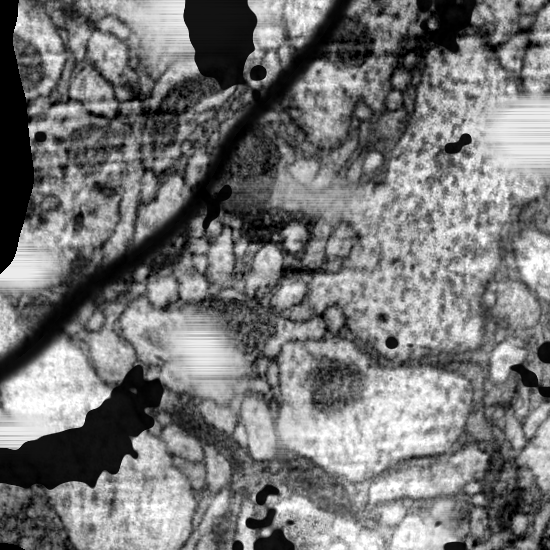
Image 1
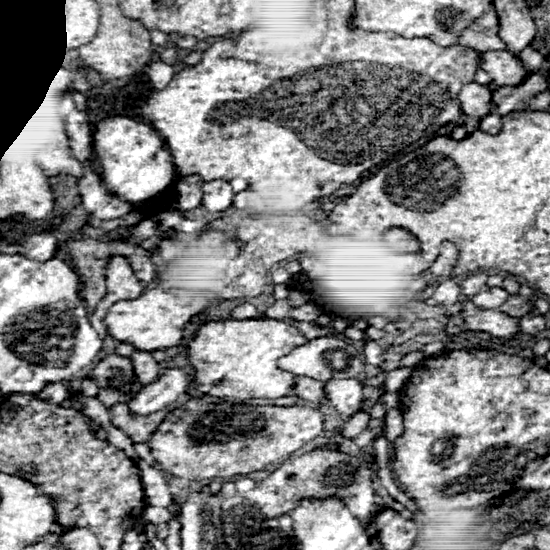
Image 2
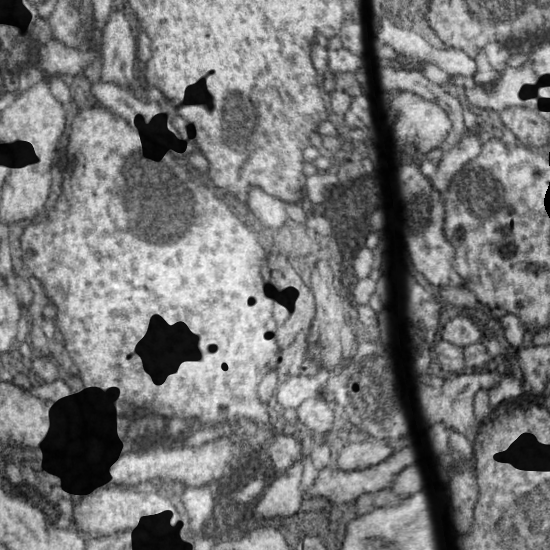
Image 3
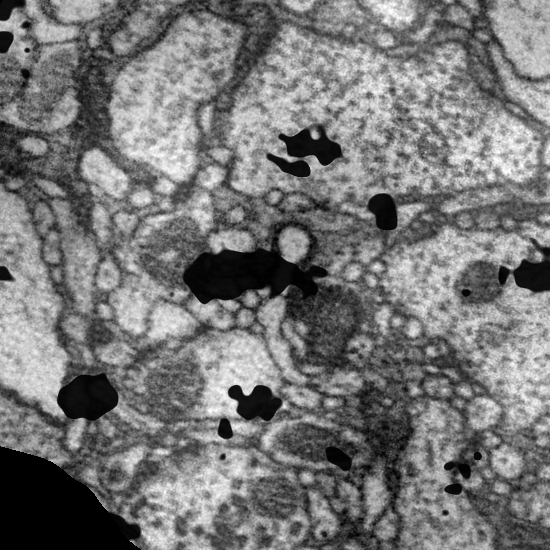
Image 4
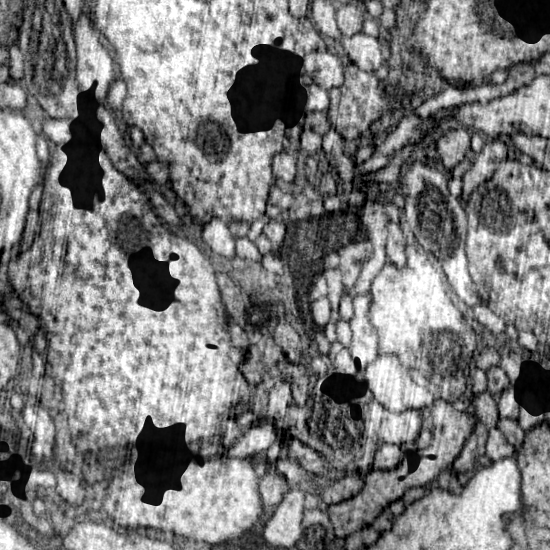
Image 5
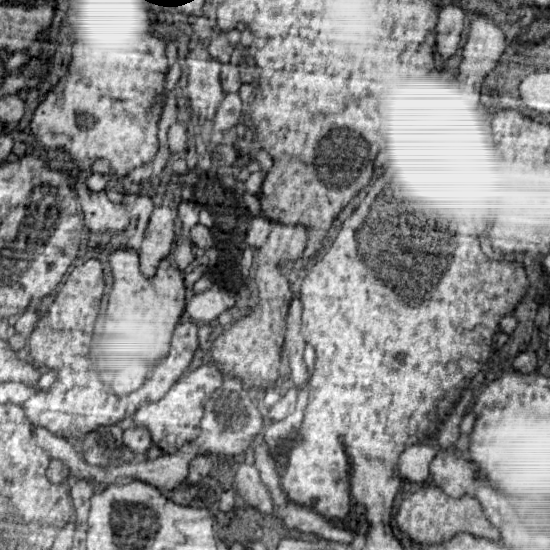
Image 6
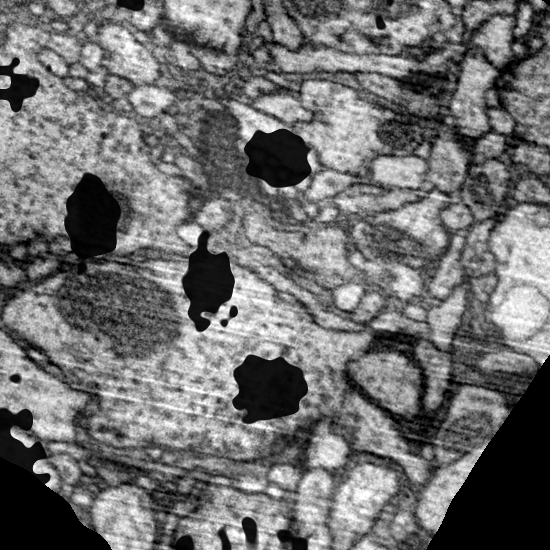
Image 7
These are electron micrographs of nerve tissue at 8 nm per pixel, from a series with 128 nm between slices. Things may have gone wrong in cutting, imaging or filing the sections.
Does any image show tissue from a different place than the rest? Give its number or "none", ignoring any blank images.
none

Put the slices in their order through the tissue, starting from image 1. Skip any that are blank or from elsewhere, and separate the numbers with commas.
1, 4, 5, 3, 7, 6, 2

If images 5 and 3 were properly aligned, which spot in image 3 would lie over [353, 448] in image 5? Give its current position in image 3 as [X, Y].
[383, 412]

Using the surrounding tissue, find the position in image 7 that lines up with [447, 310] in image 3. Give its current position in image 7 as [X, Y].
[387, 82]

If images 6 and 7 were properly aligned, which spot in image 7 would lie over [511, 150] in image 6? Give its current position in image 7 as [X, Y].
[13, 359]

